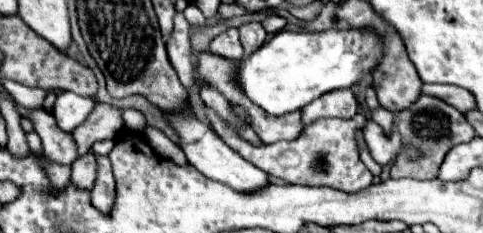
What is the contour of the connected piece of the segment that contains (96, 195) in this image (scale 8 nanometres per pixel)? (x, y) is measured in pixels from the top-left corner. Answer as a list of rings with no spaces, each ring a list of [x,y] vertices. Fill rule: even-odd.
[[[96,155],[96,161],[98,161],[98,173],[96,173],[96,183],[92,187],[92,205],[100,211],[108,211],[116,195],[112,165],[106,155]]]

